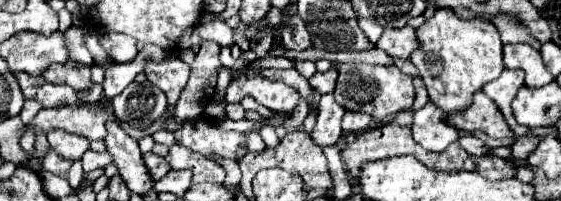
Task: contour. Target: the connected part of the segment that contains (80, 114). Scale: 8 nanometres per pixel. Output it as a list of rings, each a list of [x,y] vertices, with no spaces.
[[[85,106],[79,108],[53,108],[53,110],[41,110],[31,126],[35,132],[43,130],[49,132],[51,128],[61,128],[65,132],[85,136],[89,140],[103,140],[107,130],[105,124],[109,120],[117,120],[111,106],[103,106],[97,110],[89,110]]]

